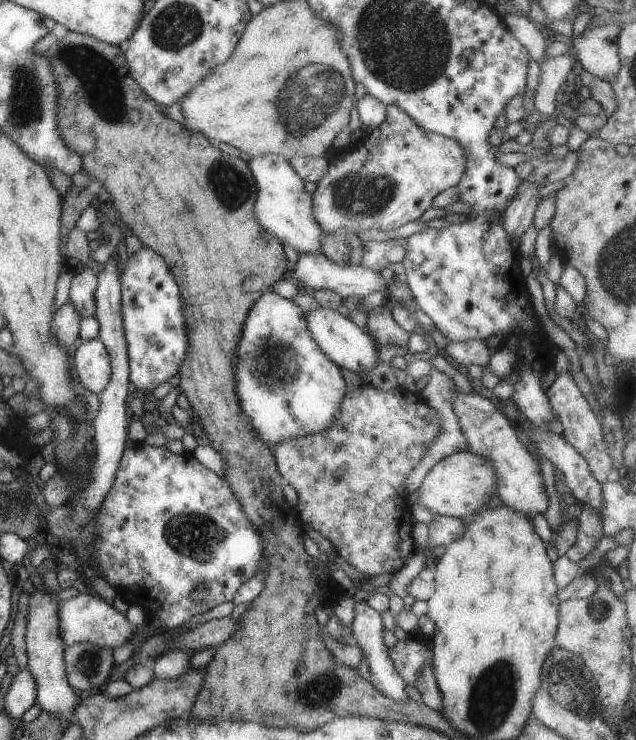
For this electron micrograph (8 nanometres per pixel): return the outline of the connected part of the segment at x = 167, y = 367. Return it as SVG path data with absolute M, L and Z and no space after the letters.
M141 247L129 253L119 278L121 316L127 342L128 379L144 394L177 372L187 346L179 287L161 256Z

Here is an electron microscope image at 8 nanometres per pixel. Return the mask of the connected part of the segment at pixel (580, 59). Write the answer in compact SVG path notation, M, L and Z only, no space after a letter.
M617 24L586 26L579 35L571 36L577 66L611 84L620 67L616 43L619 29Z

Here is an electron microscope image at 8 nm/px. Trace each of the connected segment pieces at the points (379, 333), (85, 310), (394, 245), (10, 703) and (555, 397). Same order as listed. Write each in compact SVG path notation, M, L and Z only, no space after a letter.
M387 302L383 307L368 312L365 330L374 338L379 348L387 343L406 345L410 335L393 320Z
M81 271L71 278L68 301L82 319L94 316L94 290L97 283L97 277L89 271Z
M404 238L385 240L382 242L369 241L362 244L362 257L357 265L380 271L391 263L400 263L405 256Z
M19 669L17 674L12 676L10 686L5 692L1 701L1 708L12 718L12 720L20 720L21 715L31 705L36 703L36 682L34 681L33 675L29 672L29 669Z
M567 372L556 375L555 380L544 391L548 396L548 403L556 413L556 418L562 424L562 437L587 461L590 475L595 477L595 480L598 480L601 485L604 482L617 481L619 474L610 459L609 453L606 451L599 421L591 412L585 397L577 389L571 376Z

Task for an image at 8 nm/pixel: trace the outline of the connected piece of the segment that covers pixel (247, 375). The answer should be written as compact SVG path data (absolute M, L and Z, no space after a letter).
M265 290L259 298L256 298L255 302L249 307L244 321L242 322L242 329L234 350L236 351L234 391L240 402L241 410L246 414L250 425L253 426L253 430L259 434L259 438L261 438L265 444L277 444L277 442L283 442L283 440L290 438L314 435L315 433L327 430L330 427L330 424L336 419L336 416L340 411L342 396L346 393L345 382L341 377L341 370L333 361L330 361L325 354L321 352L321 349L317 346L317 343L313 340L311 333L308 331L303 310L301 310L297 304L293 303L291 299L284 299L282 296L279 296L271 290Z

